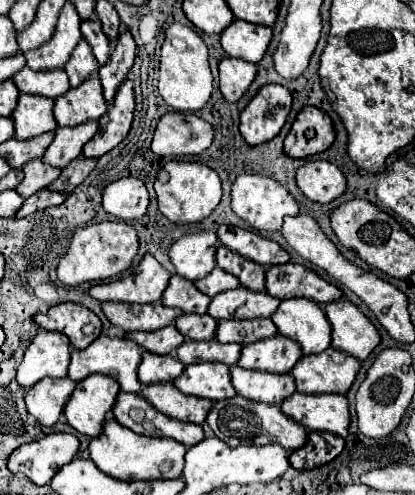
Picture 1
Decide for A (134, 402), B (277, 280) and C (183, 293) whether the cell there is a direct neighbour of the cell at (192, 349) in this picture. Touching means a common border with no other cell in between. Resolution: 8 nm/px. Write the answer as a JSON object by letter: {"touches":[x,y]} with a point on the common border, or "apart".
{"A":"apart","B":"apart","C":"apart"}

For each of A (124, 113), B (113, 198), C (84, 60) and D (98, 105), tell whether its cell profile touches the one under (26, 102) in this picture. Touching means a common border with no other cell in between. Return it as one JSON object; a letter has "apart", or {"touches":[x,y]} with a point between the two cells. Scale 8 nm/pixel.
{"A":"apart","B":"apart","C":"apart","D":{"touches":[53,113]}}

